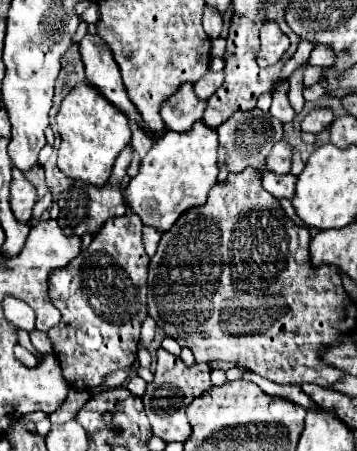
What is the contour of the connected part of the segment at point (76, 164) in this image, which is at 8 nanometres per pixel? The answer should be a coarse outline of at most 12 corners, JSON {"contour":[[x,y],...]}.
{"contour":[[81,83],[61,101],[57,161],[107,183],[129,119]]}

